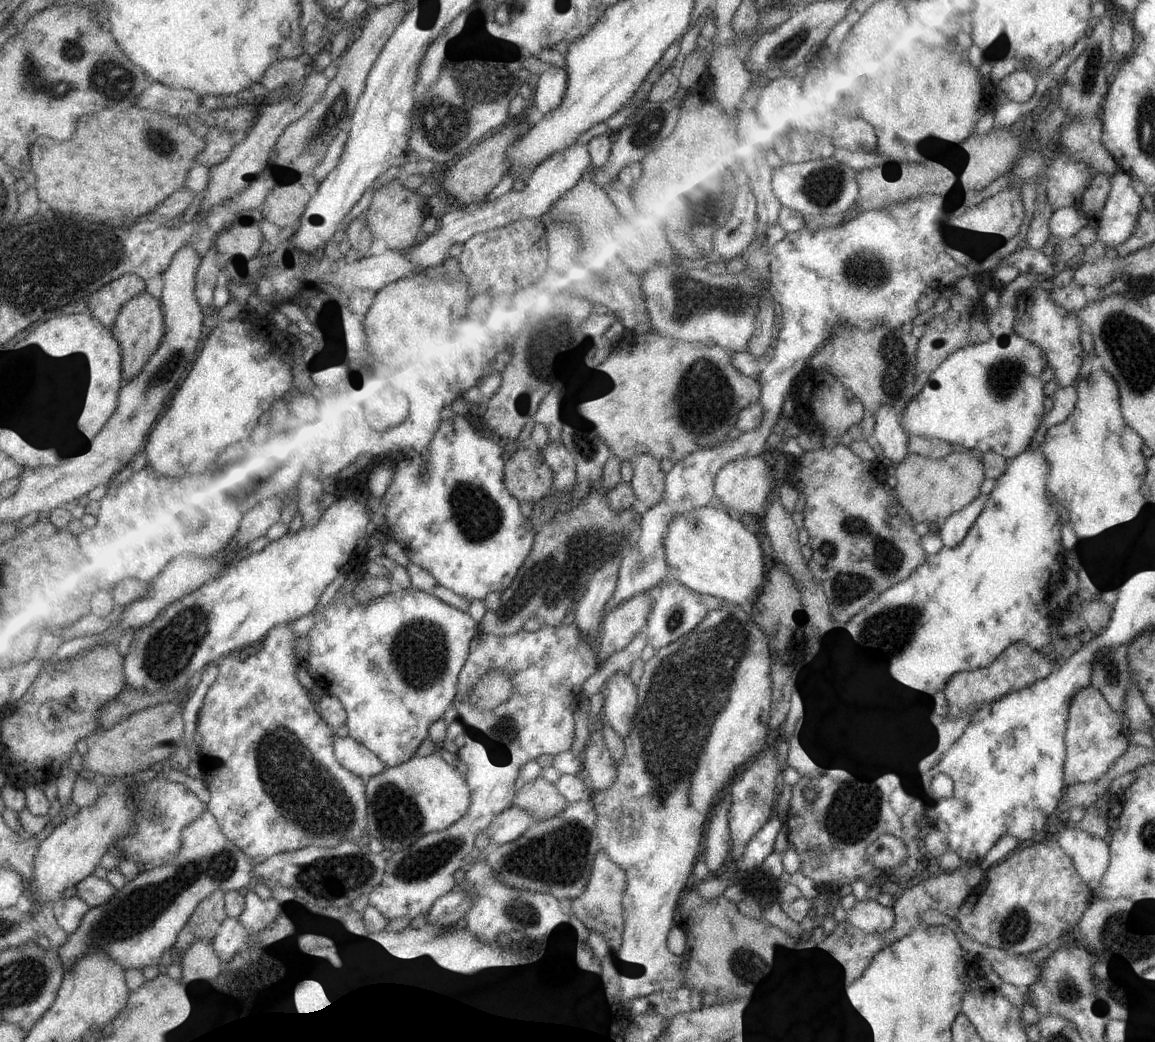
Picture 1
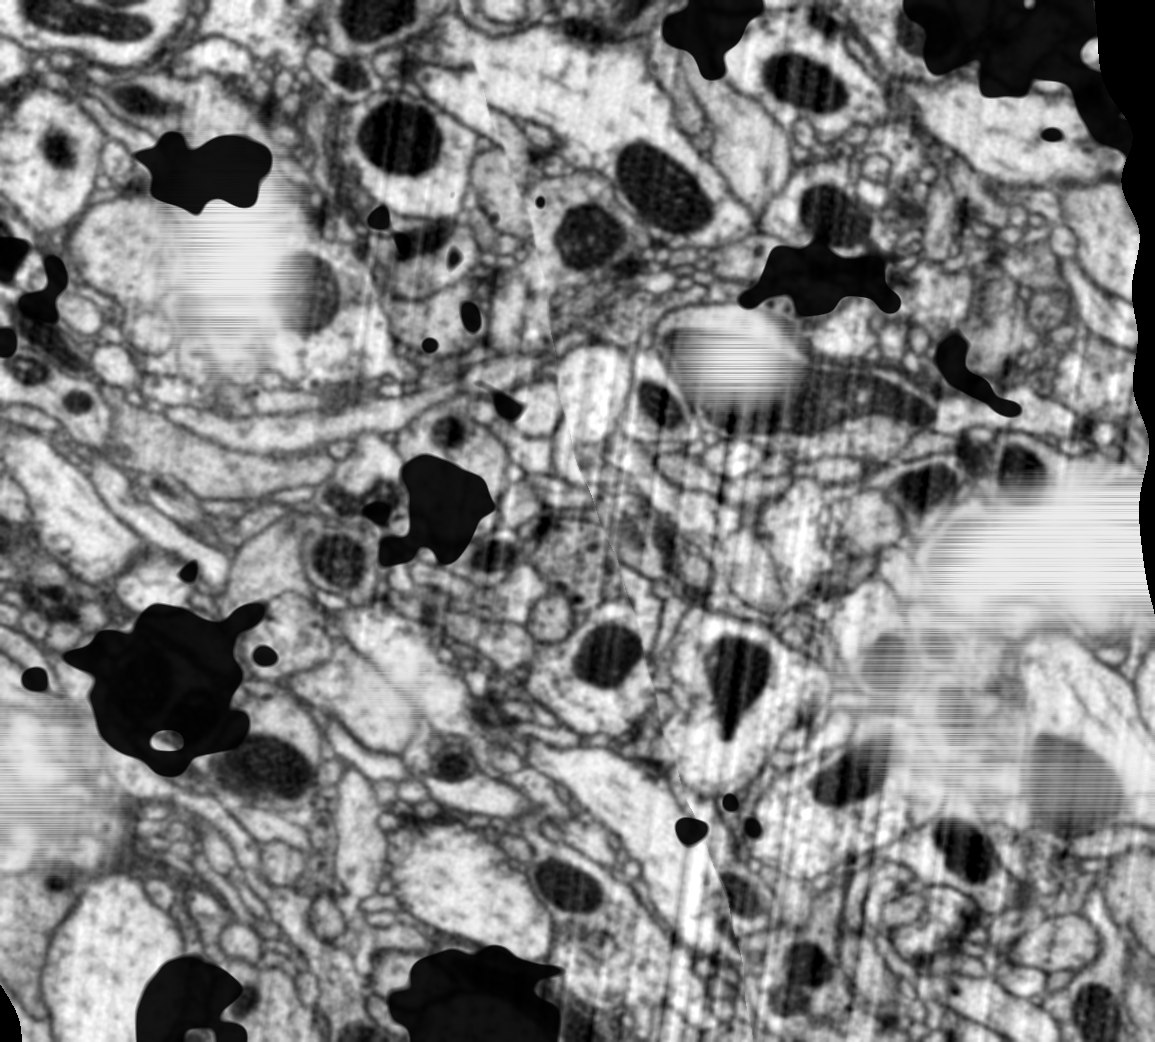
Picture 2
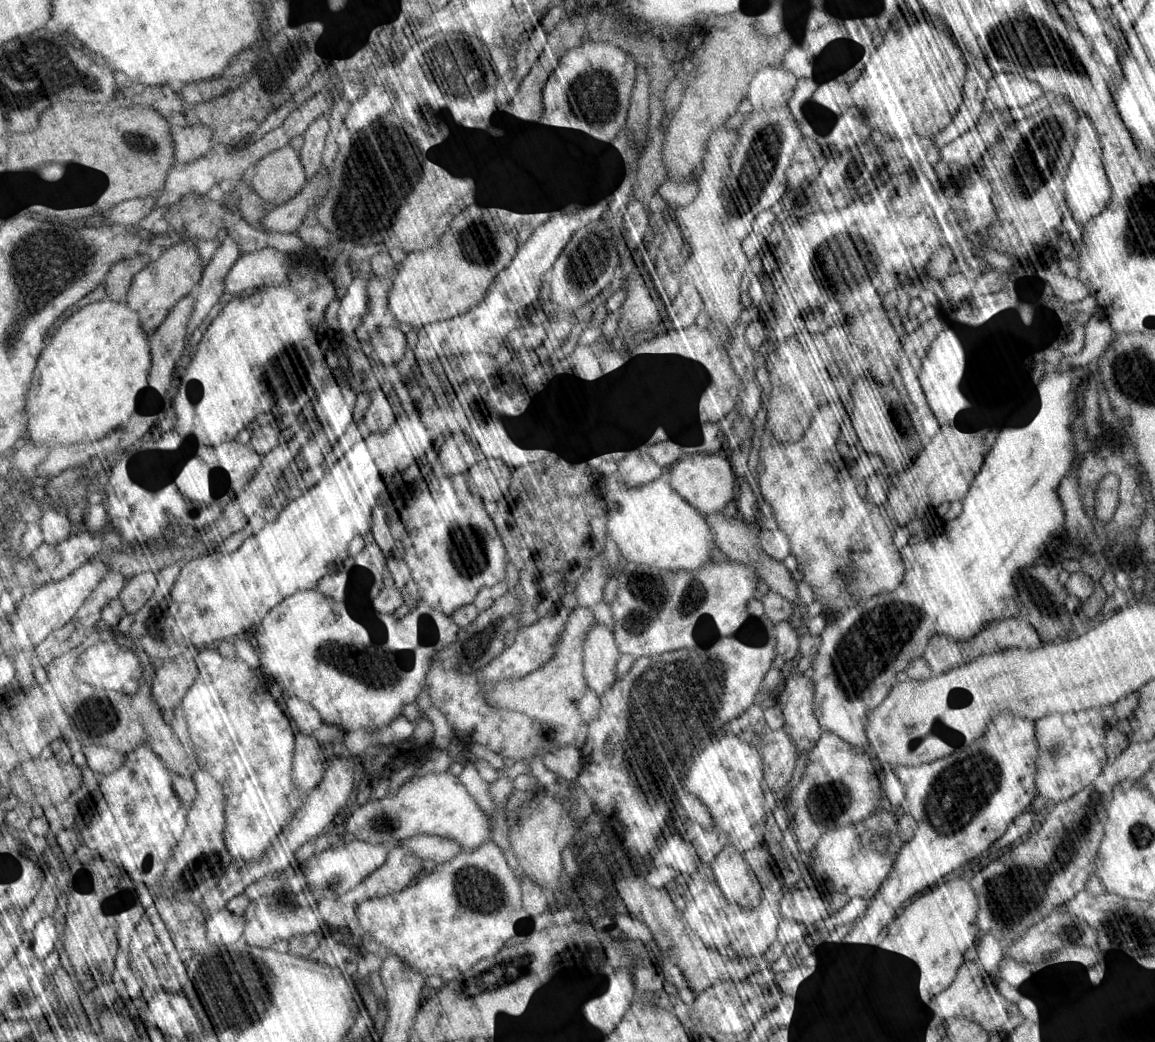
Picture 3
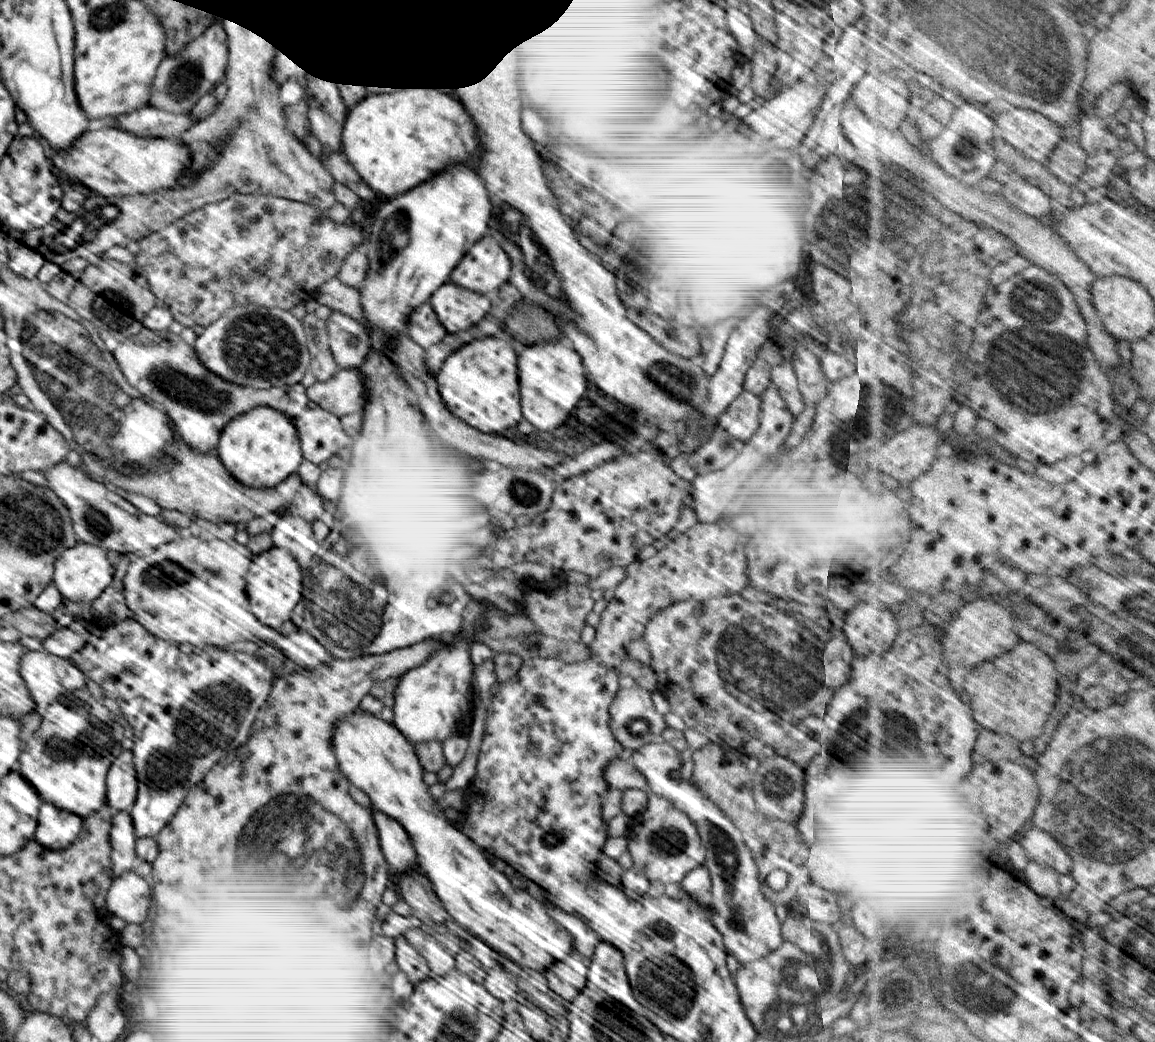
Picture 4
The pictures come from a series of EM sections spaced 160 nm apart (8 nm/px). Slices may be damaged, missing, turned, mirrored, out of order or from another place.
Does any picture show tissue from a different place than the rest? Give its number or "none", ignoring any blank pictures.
4

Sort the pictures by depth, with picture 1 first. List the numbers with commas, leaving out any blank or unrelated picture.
1, 2, 3

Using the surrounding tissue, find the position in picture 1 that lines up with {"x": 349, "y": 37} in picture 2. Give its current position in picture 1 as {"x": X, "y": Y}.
{"x": 1114, "y": 332}

